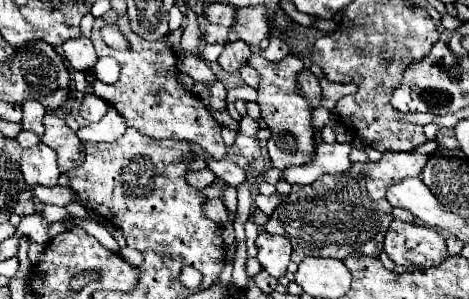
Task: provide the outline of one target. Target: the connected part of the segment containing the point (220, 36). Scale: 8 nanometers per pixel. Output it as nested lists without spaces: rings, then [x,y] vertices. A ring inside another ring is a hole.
[[[209,24],[203,32],[203,40],[207,44],[227,44],[229,42],[229,28],[225,26],[217,26],[217,24]]]

